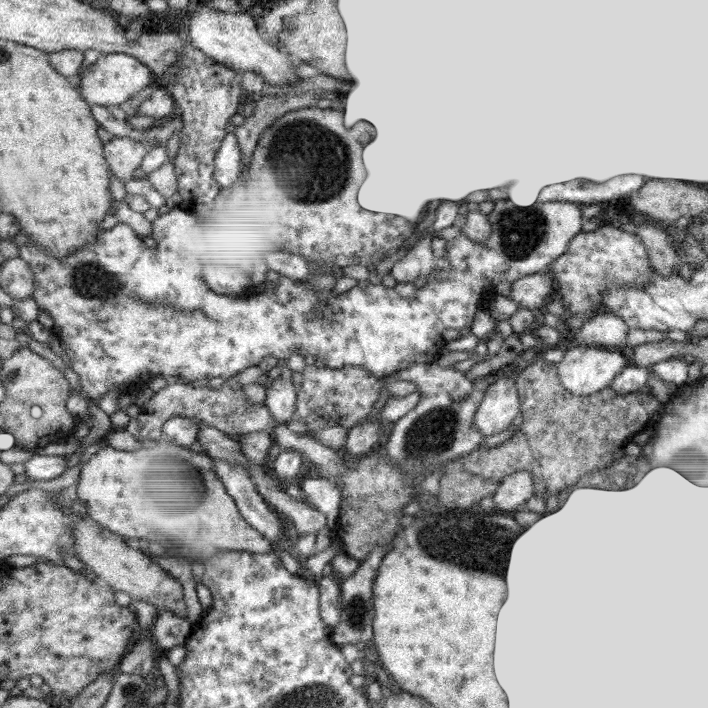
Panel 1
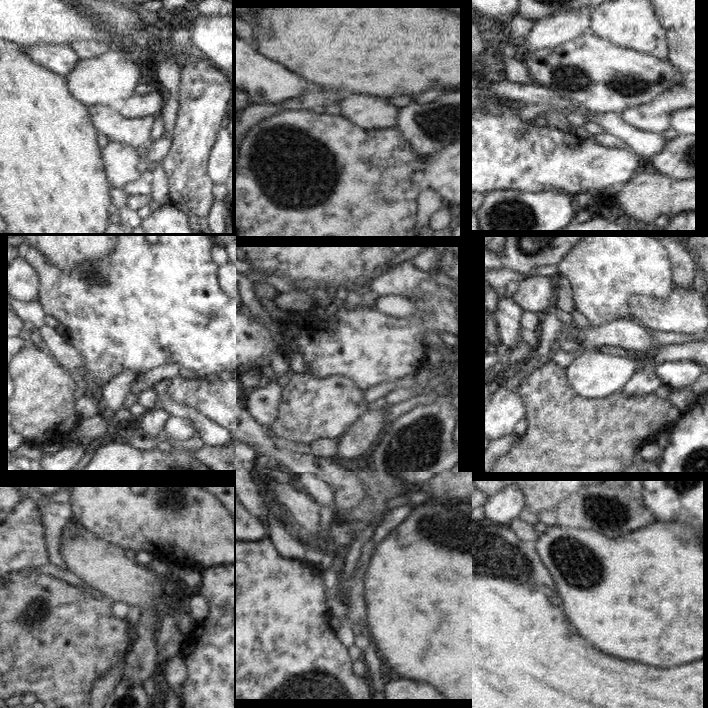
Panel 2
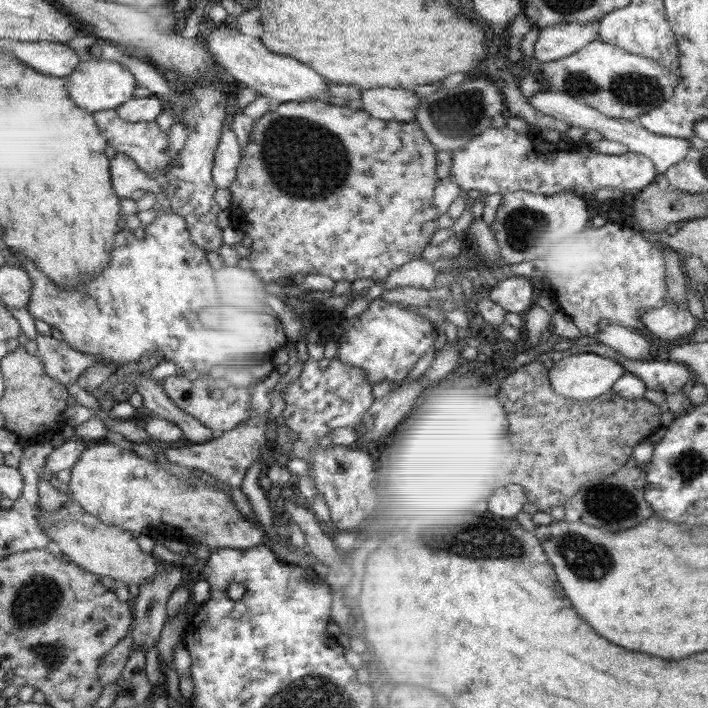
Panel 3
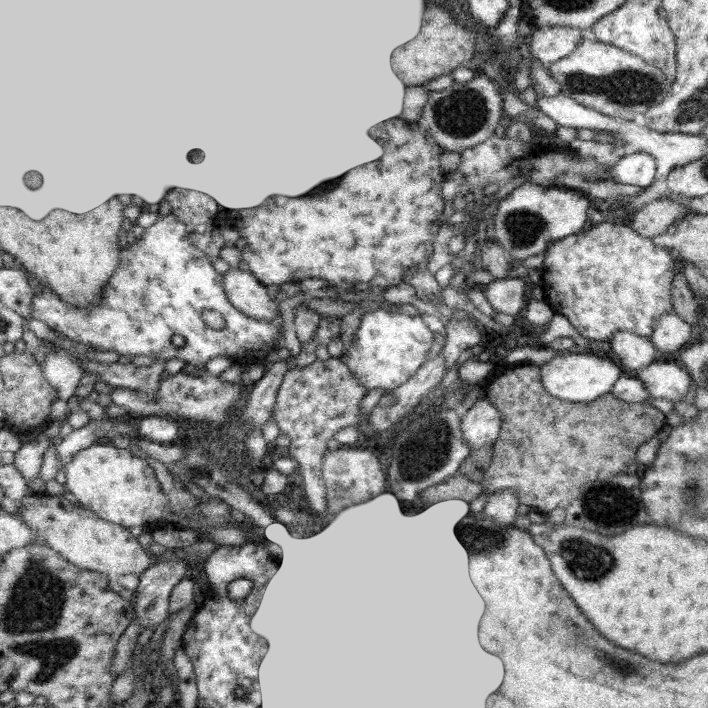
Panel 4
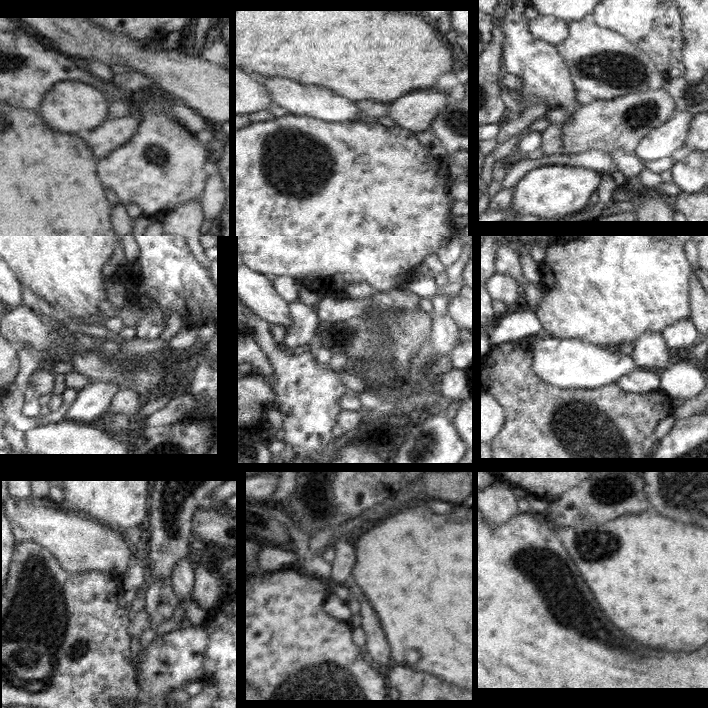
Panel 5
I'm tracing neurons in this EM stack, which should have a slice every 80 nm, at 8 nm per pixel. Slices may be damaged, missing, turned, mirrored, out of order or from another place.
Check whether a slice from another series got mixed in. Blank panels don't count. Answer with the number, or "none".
none

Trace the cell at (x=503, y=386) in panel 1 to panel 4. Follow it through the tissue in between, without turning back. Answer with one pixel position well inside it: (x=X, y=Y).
(x=481, y=425)

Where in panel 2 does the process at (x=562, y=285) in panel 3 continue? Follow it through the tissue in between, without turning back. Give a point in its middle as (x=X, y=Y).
(x=606, y=269)

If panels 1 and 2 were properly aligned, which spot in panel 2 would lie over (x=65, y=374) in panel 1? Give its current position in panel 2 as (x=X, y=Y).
(x=73, y=372)

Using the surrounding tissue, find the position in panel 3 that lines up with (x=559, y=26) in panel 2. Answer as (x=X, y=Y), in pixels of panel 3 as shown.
(x=572, y=33)

